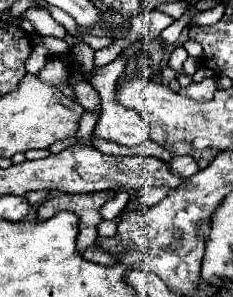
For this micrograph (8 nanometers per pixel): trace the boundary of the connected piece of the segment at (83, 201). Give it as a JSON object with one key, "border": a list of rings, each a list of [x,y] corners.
{"border":[[[112,190],[108,192],[90,192],[90,194],[60,194],[44,200],[38,206],[38,220],[48,220],[58,210],[70,210],[80,218],[80,232],[78,232],[78,252],[84,252],[92,246],[98,238],[98,224],[104,220],[100,208],[106,200],[114,196]]]}

